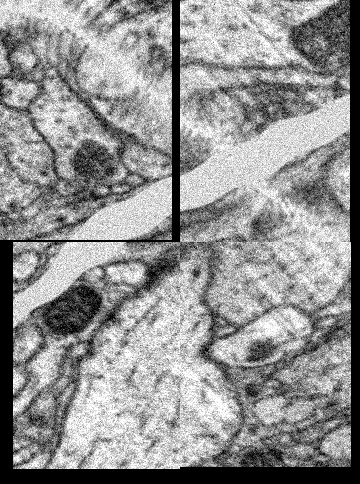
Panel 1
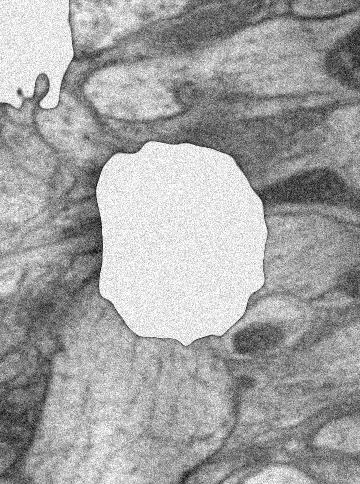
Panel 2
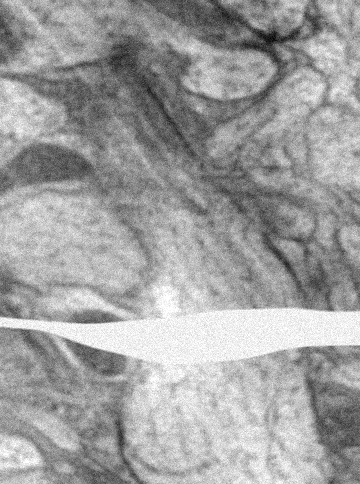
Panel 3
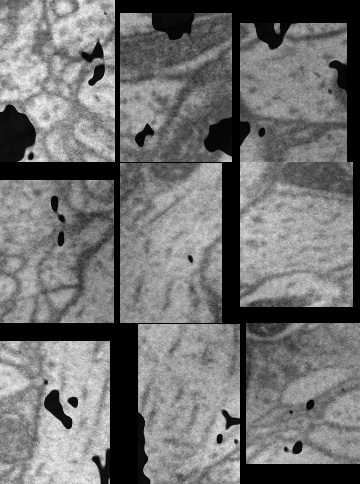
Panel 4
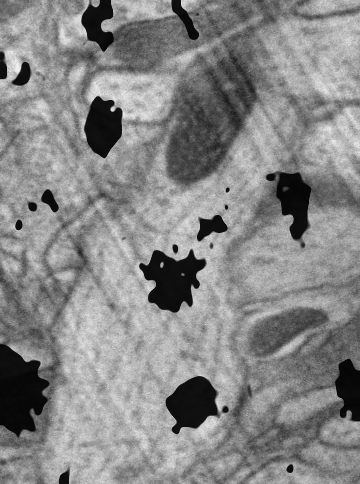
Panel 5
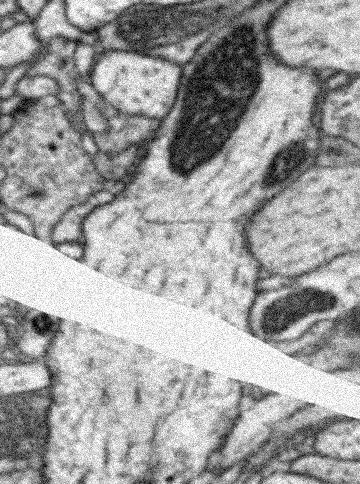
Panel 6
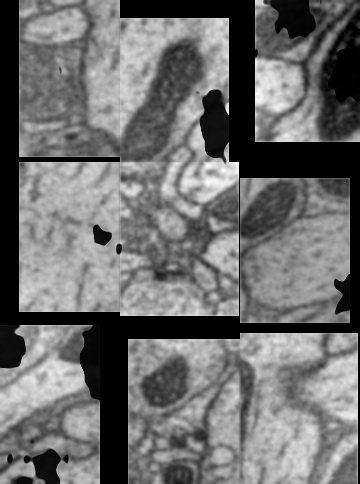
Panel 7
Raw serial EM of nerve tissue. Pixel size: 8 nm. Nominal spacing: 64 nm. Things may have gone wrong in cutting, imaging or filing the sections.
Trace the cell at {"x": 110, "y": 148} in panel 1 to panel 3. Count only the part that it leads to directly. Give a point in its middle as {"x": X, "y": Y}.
{"x": 299, "y": 92}

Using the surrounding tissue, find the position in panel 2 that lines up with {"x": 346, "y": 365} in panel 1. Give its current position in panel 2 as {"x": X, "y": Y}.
{"x": 336, "y": 359}

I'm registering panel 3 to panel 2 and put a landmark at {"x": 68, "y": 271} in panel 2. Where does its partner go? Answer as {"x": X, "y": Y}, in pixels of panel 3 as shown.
{"x": 292, "y": 241}

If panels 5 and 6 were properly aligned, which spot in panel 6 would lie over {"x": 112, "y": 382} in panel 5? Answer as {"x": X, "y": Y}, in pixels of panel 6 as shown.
{"x": 103, "y": 409}

